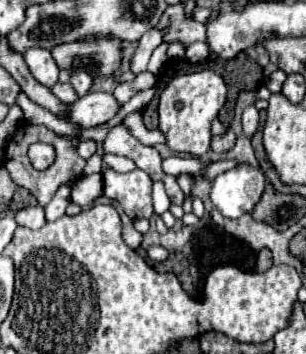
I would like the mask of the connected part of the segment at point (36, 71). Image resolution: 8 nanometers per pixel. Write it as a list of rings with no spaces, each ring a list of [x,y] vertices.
[[[30,48],[24,54],[24,60],[32,72],[32,76],[44,84],[44,86],[54,86],[58,82],[58,66],[46,48]]]

